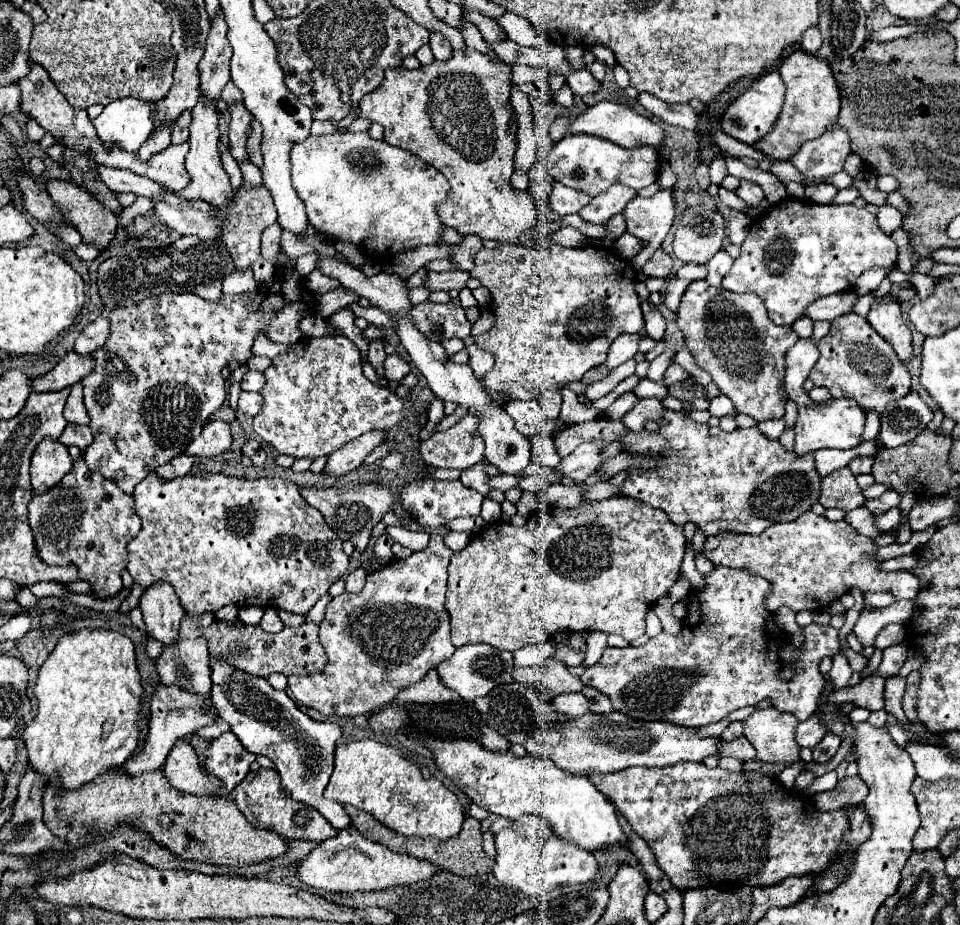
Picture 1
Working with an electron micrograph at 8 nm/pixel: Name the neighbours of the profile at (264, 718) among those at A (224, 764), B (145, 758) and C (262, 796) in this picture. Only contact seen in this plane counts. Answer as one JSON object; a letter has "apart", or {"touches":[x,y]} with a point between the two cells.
{"A":{"touches":[242,743]},"B":{"touches":[213,705]},"C":{"touches":[303,802]}}

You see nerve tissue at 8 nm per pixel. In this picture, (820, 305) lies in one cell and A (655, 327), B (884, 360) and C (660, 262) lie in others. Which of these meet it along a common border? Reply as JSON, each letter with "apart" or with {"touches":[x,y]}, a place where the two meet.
{"A":"apart","B":{"touches":[841,314]},"C":"apart"}

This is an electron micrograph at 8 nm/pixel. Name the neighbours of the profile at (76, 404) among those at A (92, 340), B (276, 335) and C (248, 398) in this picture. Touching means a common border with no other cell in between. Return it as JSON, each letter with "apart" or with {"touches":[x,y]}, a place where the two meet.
{"A":"apart","B":{"touches":[83,403]},"C":"apart"}

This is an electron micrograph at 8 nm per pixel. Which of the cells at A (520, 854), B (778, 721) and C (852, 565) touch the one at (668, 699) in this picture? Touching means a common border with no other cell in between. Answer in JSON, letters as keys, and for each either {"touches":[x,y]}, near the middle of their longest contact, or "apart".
{"A":"apart","B":{"touches":[786,711]},"C":{"touches":[752,574]}}

